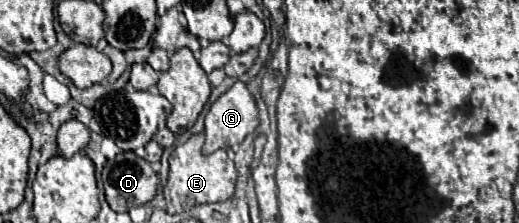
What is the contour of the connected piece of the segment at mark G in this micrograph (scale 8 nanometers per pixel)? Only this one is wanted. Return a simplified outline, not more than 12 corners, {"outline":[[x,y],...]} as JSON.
{"outline":[[244,82],[206,114],[202,152],[230,150],[258,126]]}

